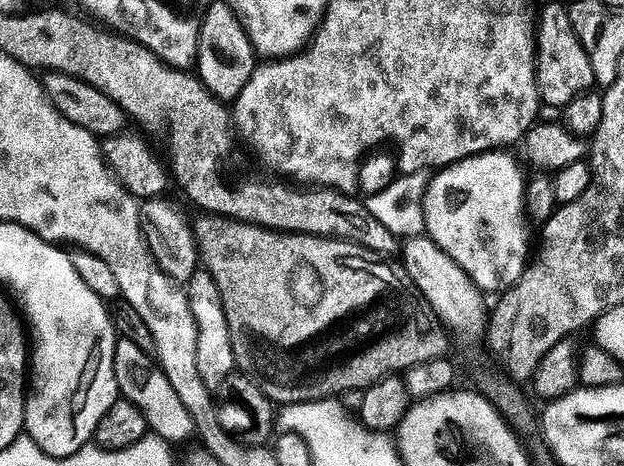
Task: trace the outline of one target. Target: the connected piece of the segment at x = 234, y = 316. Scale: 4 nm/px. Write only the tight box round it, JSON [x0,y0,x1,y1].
[192,213,436,407]

